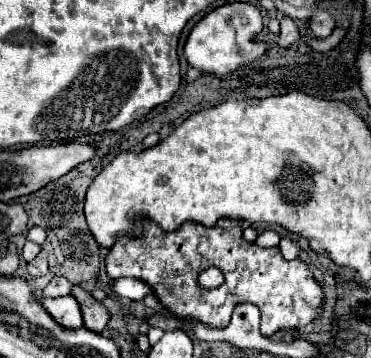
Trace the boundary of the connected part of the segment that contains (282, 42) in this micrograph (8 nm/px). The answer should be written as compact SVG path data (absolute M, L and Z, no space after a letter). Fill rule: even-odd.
M284 16L282 20L280 20L280 34L278 34L278 46L290 46L292 42L296 42L300 38L300 34L298 34L298 28L296 28L296 24L294 24L294 20L292 18L288 18L288 16Z

